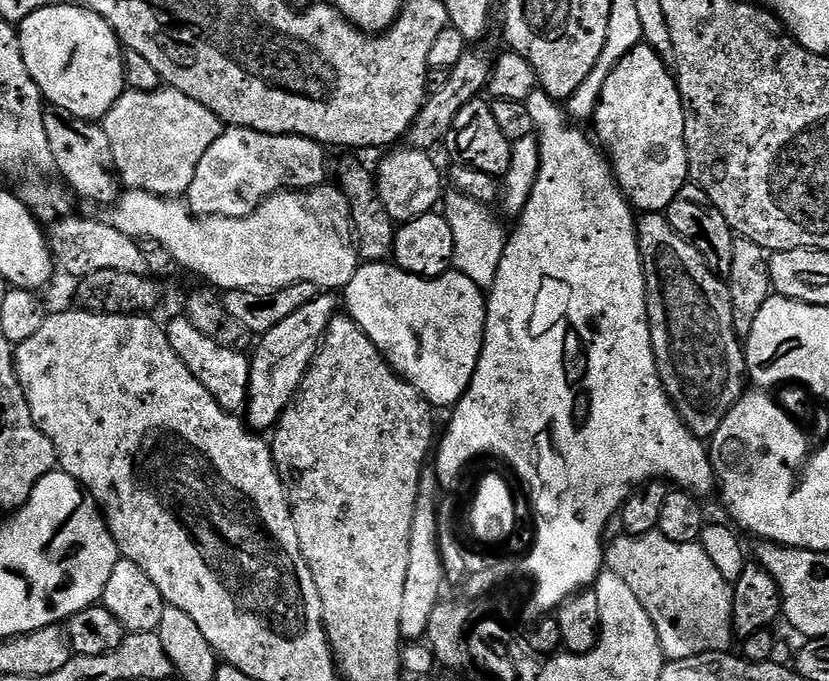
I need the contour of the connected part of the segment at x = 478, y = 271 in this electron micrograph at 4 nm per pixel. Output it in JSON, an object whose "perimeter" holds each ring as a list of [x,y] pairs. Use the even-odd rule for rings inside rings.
{"perimeter":[[[455,190],[449,191],[442,200],[442,215],[450,222],[450,231],[454,234],[452,262],[455,271],[466,274],[470,282],[485,290],[490,290],[498,278],[498,266],[502,266],[506,243],[506,228],[504,232],[492,211],[489,205],[474,202],[474,198],[466,198],[466,194]]]}

